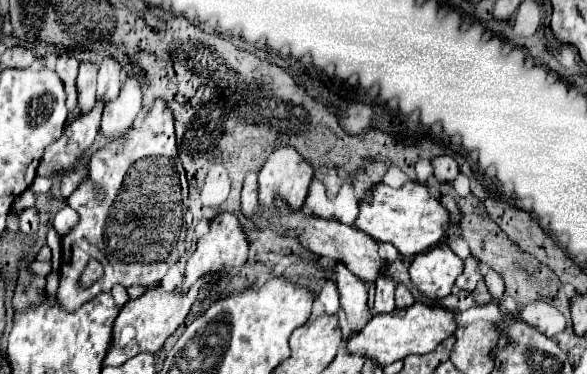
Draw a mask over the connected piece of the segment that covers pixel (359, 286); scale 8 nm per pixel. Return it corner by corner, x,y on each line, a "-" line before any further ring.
338,262
336,266
336,282
338,282
338,292
340,292
340,302
342,302
342,314
344,314
344,338
356,330
360,330
360,326
364,326
364,322
372,316
368,312
366,306
366,284
354,276
344,264

